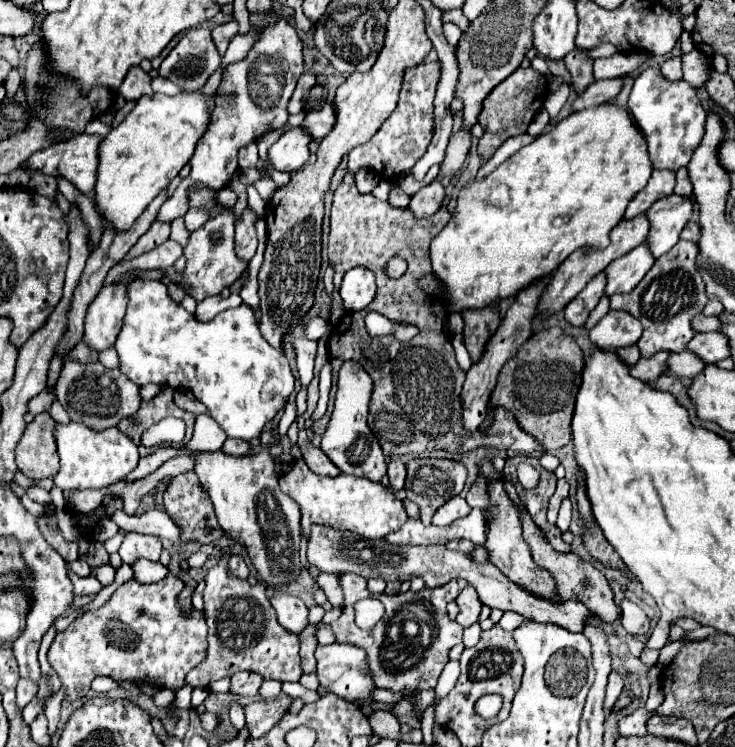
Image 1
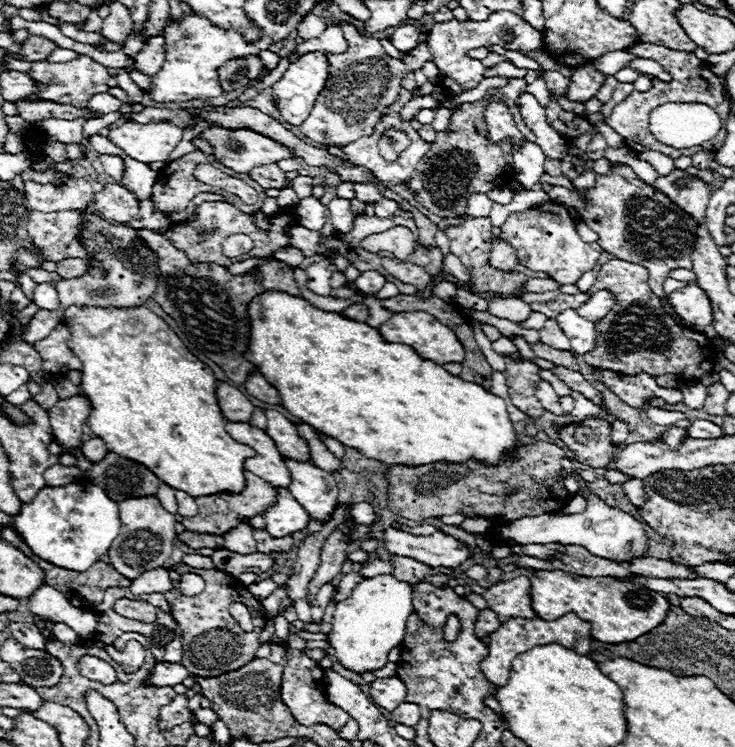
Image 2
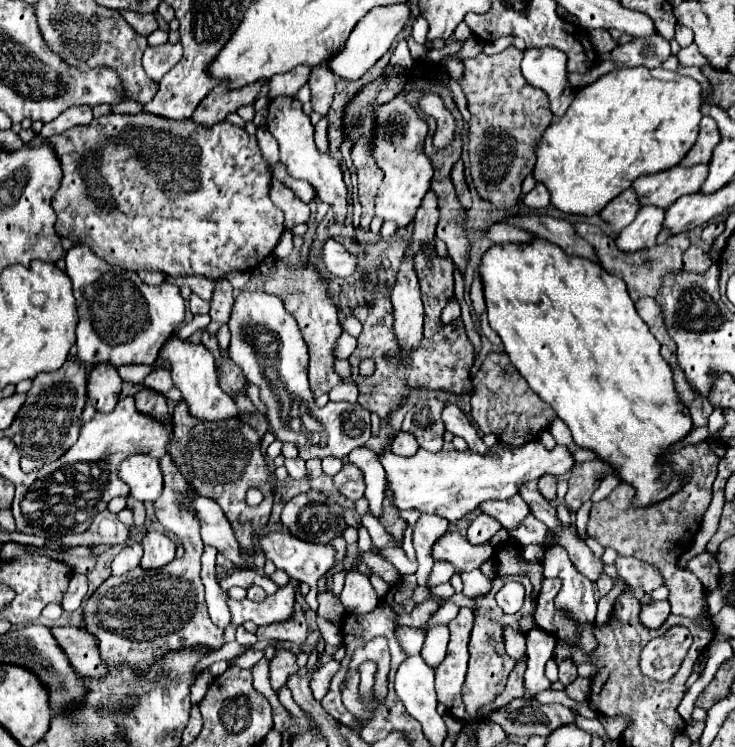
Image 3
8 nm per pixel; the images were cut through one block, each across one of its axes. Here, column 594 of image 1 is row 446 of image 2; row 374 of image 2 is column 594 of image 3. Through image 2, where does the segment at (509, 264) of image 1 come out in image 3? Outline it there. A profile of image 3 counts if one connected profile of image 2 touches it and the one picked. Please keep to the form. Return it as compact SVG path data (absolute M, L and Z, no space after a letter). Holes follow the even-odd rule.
M644 66L614 69L600 76L594 84L582 88L568 112L544 130L544 136L536 146L536 164L532 176L536 182L548 188L550 204L560 212L594 216L612 198L630 188L638 176L664 172L680 164L688 148L692 148L696 142L698 124L702 120L700 108L702 86L694 78L680 76L662 67L652 70Z

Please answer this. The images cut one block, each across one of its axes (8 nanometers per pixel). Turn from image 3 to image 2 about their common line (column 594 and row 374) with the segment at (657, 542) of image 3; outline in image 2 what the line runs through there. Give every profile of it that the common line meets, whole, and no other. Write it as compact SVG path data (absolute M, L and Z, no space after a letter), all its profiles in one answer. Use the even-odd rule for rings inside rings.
M502 354L506 362L506 382L508 392L512 398L512 404L526 412L530 418L540 418L544 414L544 408L540 400L536 398L536 386L542 380L540 378L540 366L526 360L512 360L510 354Z

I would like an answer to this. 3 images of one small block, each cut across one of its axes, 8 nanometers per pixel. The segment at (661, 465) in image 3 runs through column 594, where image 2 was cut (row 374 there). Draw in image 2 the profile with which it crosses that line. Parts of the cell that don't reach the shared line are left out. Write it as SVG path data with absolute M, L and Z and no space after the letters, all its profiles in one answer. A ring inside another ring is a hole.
M264 292L254 298L248 306L248 314L252 336L246 360L256 364L258 372L276 386L284 408L326 436L356 448L366 458L408 466L432 462L462 464L468 460L494 466L500 462L502 454L516 452L518 432L500 396L494 396L480 384L466 382L446 372L432 360L420 358L406 344L386 342L376 328L348 320L336 312L318 310L308 300L284 292Z

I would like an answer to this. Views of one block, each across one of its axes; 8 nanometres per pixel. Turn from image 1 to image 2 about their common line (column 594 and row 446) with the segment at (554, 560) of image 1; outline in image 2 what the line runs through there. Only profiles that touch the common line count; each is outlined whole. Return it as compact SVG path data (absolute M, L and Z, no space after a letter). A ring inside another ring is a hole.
M584 420L560 430L574 458L592 468L606 468L614 460L614 444L610 440L610 424L606 420Z

